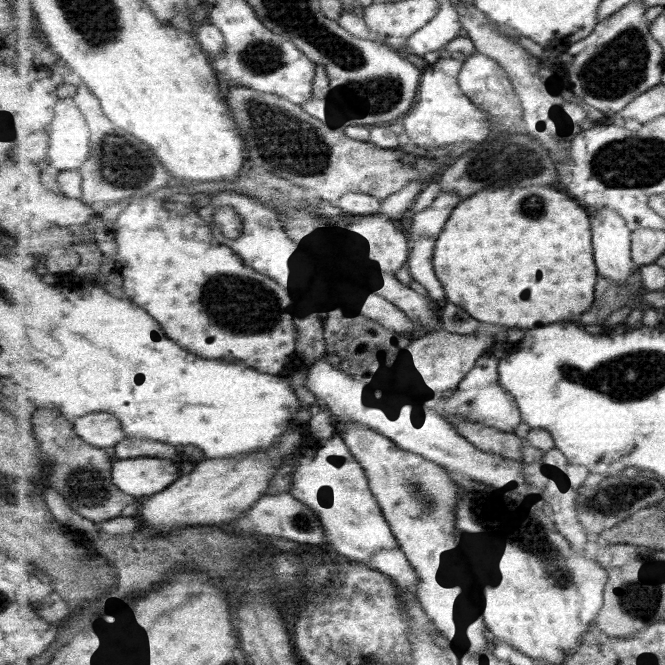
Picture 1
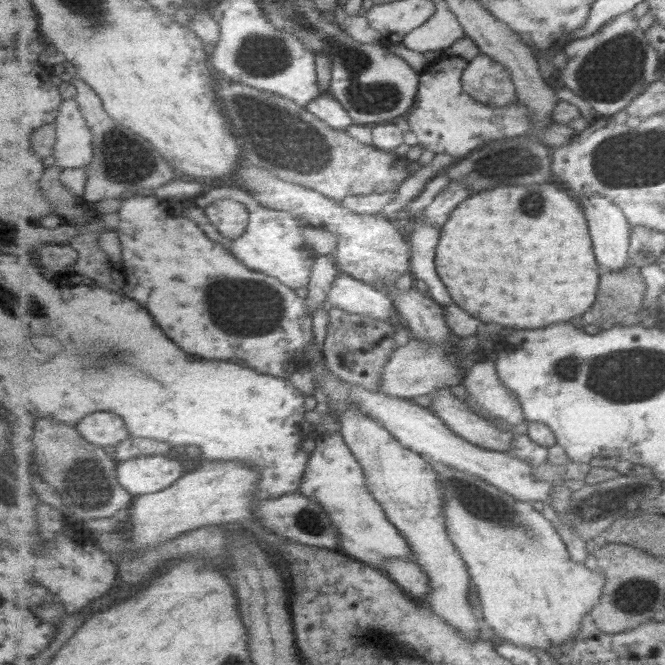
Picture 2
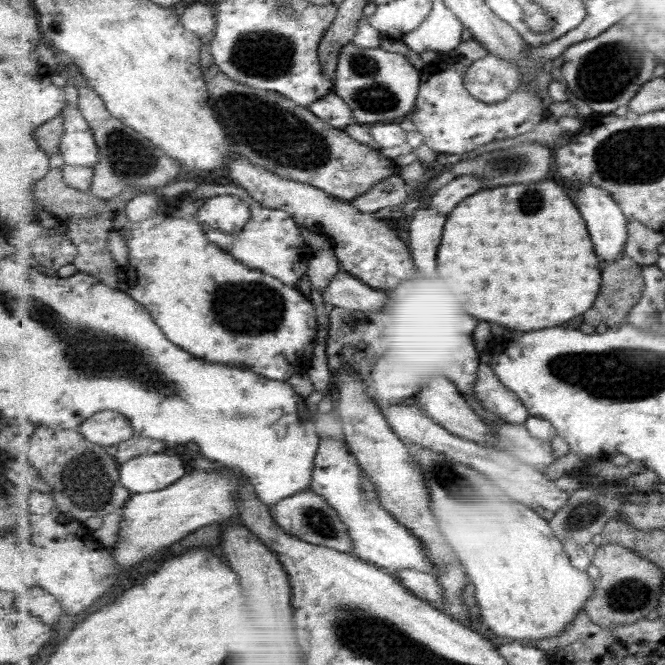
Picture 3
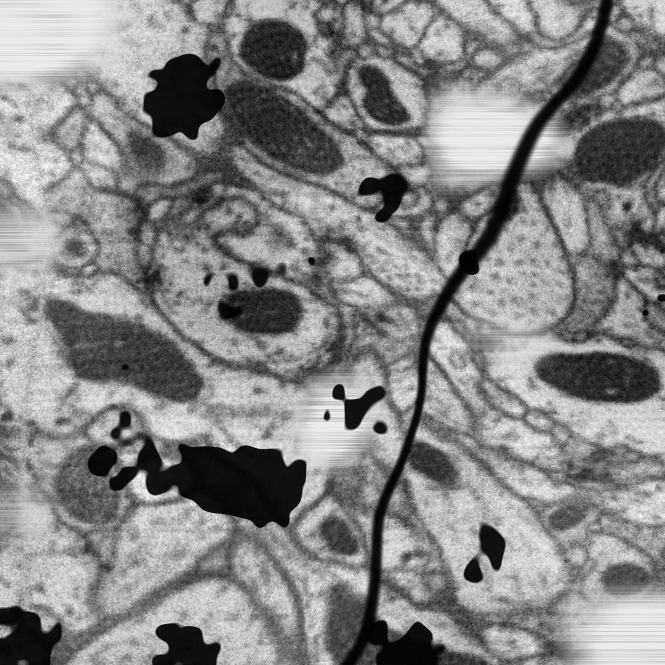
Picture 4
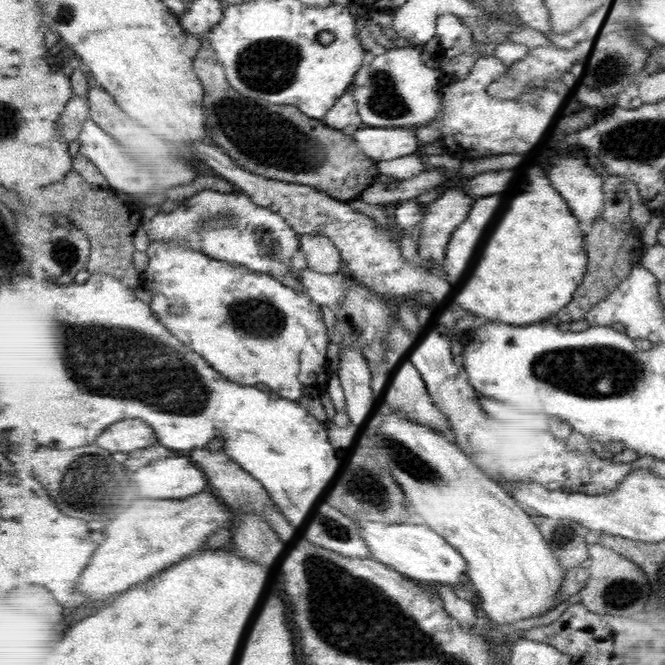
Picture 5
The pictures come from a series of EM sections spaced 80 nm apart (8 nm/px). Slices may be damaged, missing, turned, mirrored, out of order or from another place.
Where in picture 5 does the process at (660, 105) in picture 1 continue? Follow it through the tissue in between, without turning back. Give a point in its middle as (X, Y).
(657, 87)

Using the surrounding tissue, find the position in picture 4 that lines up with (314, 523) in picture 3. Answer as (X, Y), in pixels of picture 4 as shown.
(323, 537)

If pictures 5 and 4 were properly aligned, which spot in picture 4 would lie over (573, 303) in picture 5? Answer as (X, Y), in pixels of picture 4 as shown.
(569, 317)

